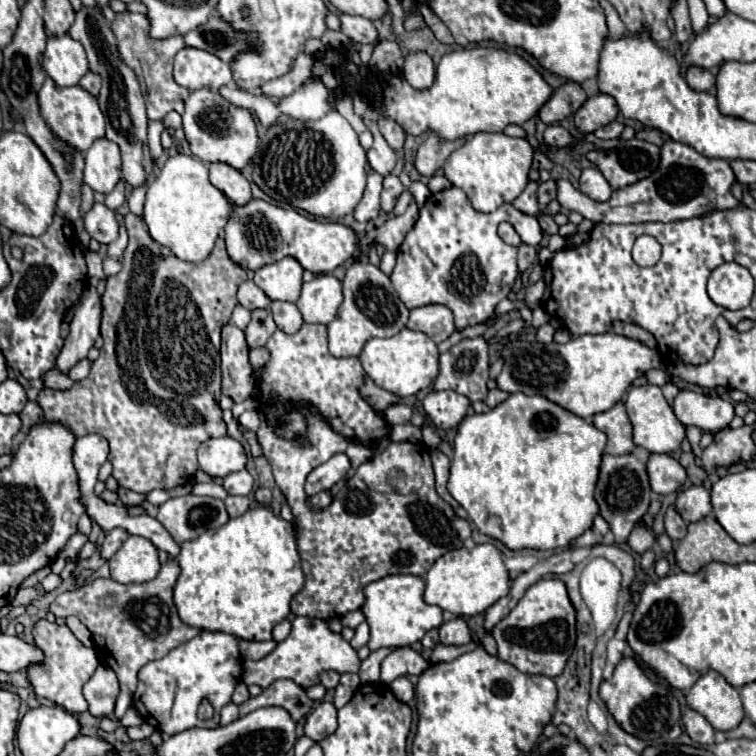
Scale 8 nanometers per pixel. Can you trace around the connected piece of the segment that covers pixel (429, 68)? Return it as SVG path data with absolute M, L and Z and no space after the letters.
M411 52L405 56L403 78L417 90L431 88L435 80L435 64L427 52Z

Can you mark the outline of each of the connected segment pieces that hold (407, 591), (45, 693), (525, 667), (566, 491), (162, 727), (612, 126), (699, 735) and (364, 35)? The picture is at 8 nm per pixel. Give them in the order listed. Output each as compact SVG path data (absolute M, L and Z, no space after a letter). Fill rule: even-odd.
M411 574L385 576L363 588L365 604L361 606L361 612L365 614L365 620L371 628L371 638L367 644L371 650L379 650L383 646L411 646L419 642L425 632L443 624L443 610L439 606L427 604L423 600L423 590L425 582Z
M37 620L33 628L33 638L35 646L41 648L45 654L43 664L31 664L27 668L27 680L31 682L35 696L51 700L59 706L63 706L71 714L79 714L87 710L87 700L83 698L83 684L93 676L95 668L99 666L99 658L93 648L83 646L75 634L63 624L47 622L47 620Z
M541 578L523 594L511 614L491 628L491 634L499 648L497 656L503 662L513 664L527 674L545 674L549 678L559 676L577 638L575 610L569 602L565 584L559 578Z
M523 392L509 394L505 402L487 414L471 414L461 420L453 444L455 454L447 488L467 510L469 520L477 530L503 542L509 550L567 548L577 536L593 526L593 518L599 512L593 494L605 442L607 438L601 430L559 404Z
M201 630L189 642L177 646L161 660L153 660L137 674L137 690L133 694L133 708L141 718L155 726L165 736L175 736L189 728L217 728L219 712L231 702L231 694L241 678L241 652L237 638L225 632ZM201 700L209 700L215 716L211 720L199 720L197 708Z
M609 122L605 128L597 128L597 132L593 132L597 138L619 138L623 132L623 124L621 122Z
M687 708L683 712L683 726L685 726L685 732L689 734L689 738L693 742L699 742L699 744L713 744L715 742L715 730L713 726L695 710Z
M341 14L339 18L343 24L345 36L349 36L353 42L359 42L361 48L373 50L373 46L379 42L379 32L371 20L361 16L349 16L349 14Z

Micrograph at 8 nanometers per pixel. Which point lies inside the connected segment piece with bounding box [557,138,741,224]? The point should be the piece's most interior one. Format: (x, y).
(685, 180)

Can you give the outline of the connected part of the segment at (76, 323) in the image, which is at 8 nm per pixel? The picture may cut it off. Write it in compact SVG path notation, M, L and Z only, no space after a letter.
M89 286L73 310L75 310L75 316L71 320L71 332L65 338L65 346L57 356L57 364L55 364L65 374L73 364L77 364L87 356L89 348L99 336L103 304L97 288Z

